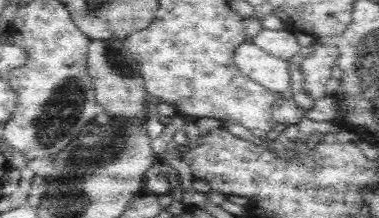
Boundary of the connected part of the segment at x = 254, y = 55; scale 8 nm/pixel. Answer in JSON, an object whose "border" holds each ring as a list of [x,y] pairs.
{"border":[[[242,43],[234,52],[238,71],[274,94],[288,95],[291,89],[289,61],[270,56],[254,43]]]}

